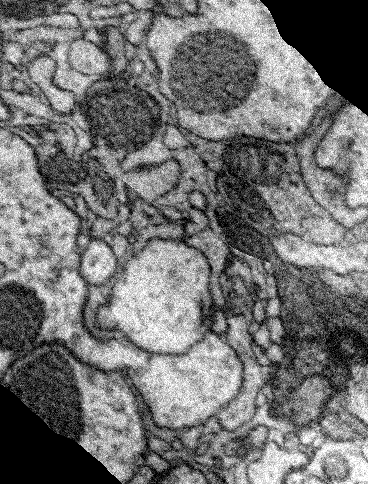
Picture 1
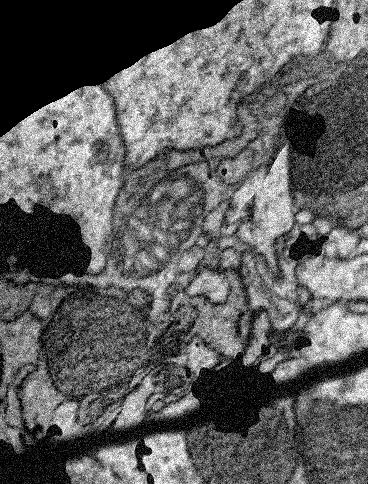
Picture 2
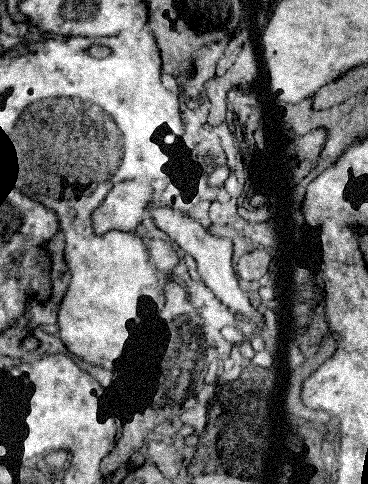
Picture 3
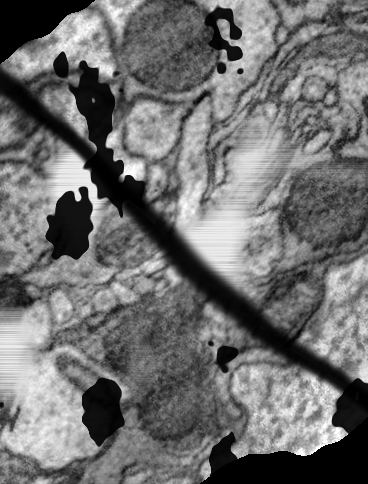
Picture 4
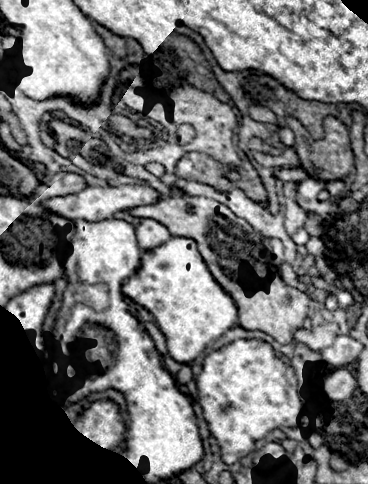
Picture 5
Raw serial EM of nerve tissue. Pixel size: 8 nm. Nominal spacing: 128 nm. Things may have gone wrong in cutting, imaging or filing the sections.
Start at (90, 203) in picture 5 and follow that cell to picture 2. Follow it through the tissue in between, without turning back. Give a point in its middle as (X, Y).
(273, 215)

